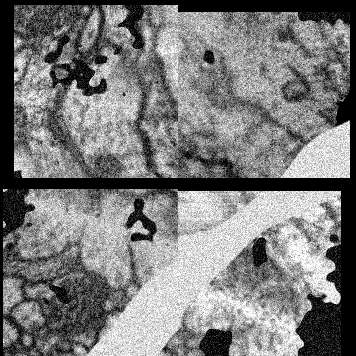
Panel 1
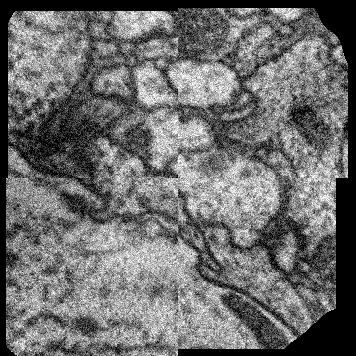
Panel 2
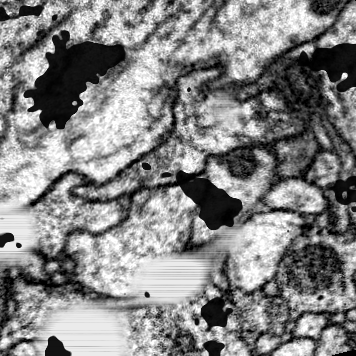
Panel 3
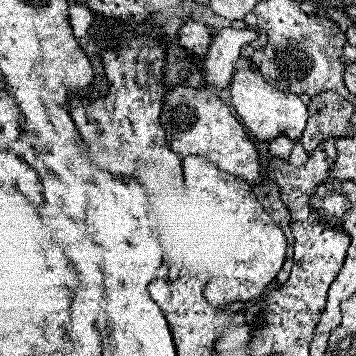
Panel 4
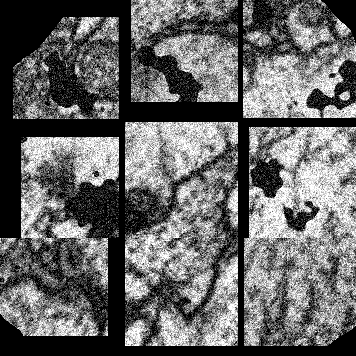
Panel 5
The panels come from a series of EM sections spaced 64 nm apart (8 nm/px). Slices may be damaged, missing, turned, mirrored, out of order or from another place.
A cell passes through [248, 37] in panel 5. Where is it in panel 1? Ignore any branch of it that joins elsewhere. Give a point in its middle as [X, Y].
[88, 37]

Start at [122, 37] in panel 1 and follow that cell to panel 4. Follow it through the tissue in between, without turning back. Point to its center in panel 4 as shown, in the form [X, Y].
[195, 325]

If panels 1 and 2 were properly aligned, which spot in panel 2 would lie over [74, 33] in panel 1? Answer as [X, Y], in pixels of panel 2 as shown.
[306, 243]

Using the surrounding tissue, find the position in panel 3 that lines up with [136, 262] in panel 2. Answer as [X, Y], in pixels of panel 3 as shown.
[130, 86]

